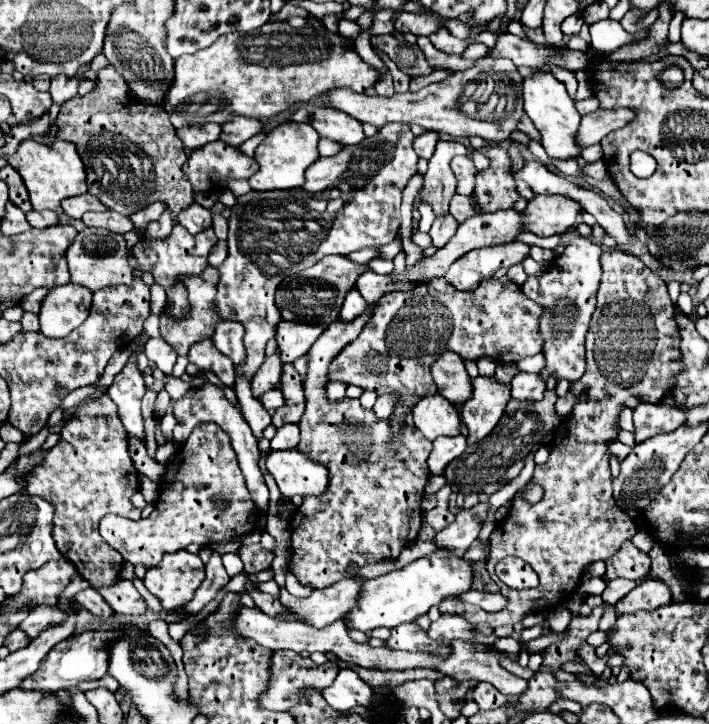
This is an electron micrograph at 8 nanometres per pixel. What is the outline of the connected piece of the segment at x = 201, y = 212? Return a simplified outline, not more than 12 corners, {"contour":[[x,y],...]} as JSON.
{"contour":[[198,204],[180,212],[178,222],[190,234],[212,226],[212,216]]}

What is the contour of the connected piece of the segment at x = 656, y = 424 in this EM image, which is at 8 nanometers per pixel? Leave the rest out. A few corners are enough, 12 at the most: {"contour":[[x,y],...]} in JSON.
{"contour":[[638,404],[634,438],[672,432],[686,412],[670,404]]}

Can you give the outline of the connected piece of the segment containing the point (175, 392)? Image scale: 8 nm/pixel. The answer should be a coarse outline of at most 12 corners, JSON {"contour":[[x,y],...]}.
{"contour":[[168,376],[164,386],[173,400],[181,398],[190,387],[180,378]]}

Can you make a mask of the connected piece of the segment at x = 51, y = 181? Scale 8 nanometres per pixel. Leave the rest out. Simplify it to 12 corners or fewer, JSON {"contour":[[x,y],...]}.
{"contour":[[28,138],[6,160],[36,212],[88,192],[74,144]]}

